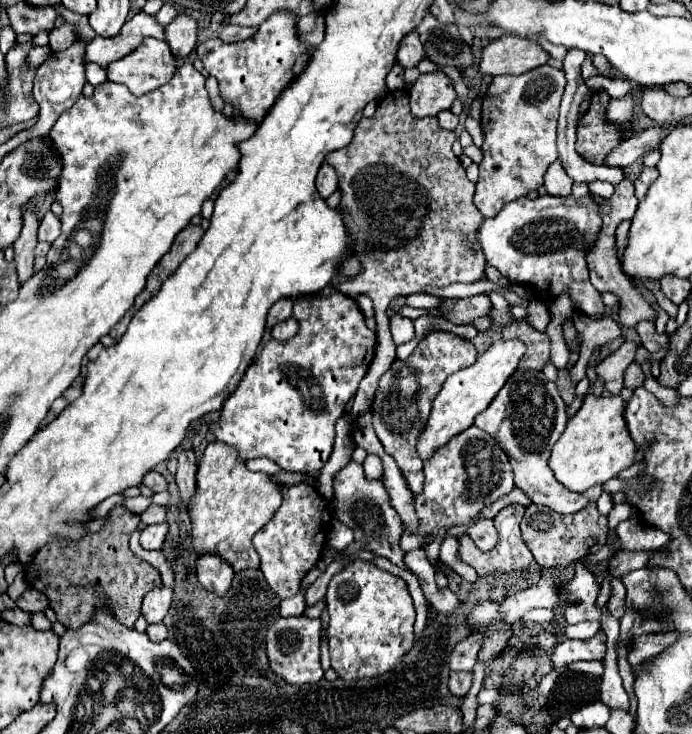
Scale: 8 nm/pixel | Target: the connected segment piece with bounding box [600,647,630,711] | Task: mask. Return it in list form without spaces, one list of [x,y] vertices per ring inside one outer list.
[[[608,647],[604,657],[604,675],[602,675],[602,687],[600,687],[600,701],[606,703],[612,709],[630,709],[630,697],[622,687],[622,677],[618,675],[616,665],[616,649]]]

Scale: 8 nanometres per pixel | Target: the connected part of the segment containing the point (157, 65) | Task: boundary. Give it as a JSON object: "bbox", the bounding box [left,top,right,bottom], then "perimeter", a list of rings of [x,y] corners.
{"bbox":[106,37,176,97],"perimeter":[[[148,37],[124,59],[112,61],[106,73],[108,81],[122,83],[130,89],[130,93],[140,97],[166,85],[174,77],[176,57],[172,55],[166,41]]]}

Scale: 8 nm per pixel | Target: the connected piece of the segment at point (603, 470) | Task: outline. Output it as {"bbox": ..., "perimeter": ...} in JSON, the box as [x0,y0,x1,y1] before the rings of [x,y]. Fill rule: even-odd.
{"bbox":[550,393,636,491],"perimeter":[[[620,393],[594,397],[588,395],[580,407],[580,411],[568,419],[566,431],[552,447],[550,455],[550,469],[554,471],[556,481],[572,491],[586,491],[592,485],[606,483],[608,479],[618,477],[620,471],[634,465],[636,457],[636,443],[628,433],[628,425],[624,419],[626,401]]]}

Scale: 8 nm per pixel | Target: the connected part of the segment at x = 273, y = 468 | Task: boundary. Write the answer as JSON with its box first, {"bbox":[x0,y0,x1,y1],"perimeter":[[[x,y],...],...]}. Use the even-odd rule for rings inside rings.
{"bbox":[246,459,280,475],"perimeter":[[[252,459],[252,461],[246,461],[246,467],[250,471],[260,471],[260,473],[268,473],[268,475],[280,473],[280,467],[276,463],[272,463],[270,459]]]}

